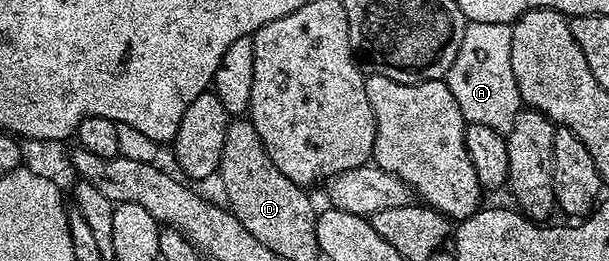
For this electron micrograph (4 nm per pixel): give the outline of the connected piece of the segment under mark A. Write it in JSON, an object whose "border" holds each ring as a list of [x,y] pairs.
{"border":[[[468,22],[465,25],[462,48],[458,48],[458,56],[446,75],[465,123],[486,124],[486,128],[501,132],[507,132],[514,124],[514,116],[522,108],[522,103],[514,80],[514,68],[510,68],[511,35],[512,28],[507,22]]]}

